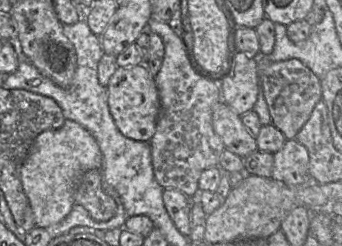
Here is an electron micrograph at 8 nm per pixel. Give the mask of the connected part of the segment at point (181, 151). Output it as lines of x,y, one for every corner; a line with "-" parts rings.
151,16
148,28
161,37
165,47
161,68
154,76
161,102
156,131
149,141
154,176
164,189
176,189
189,198
197,198
202,172
219,167
220,157
225,150
212,125
213,108
223,102
220,86
197,74
185,40
176,34
168,22

